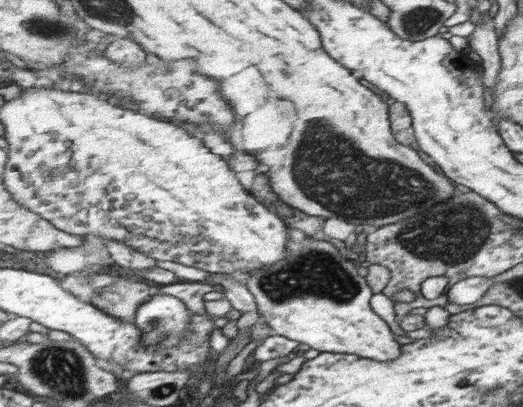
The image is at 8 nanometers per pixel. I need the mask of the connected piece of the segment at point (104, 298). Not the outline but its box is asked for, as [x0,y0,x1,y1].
[92,276,156,322]

